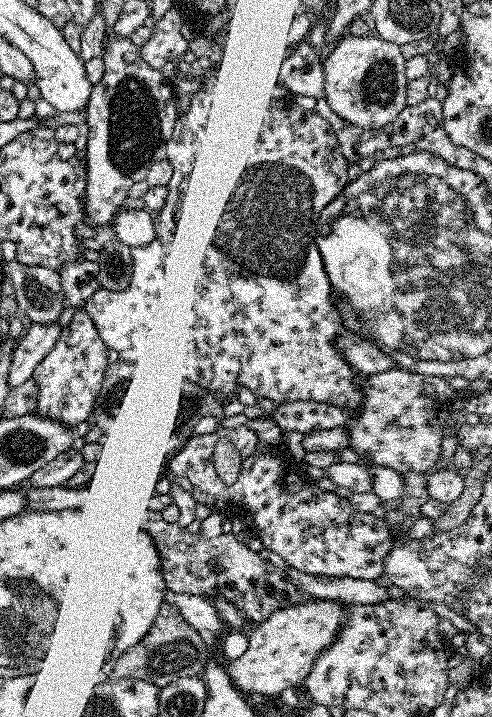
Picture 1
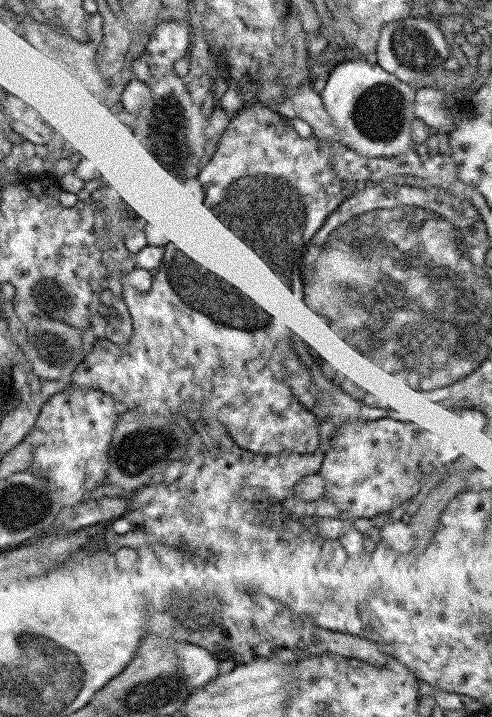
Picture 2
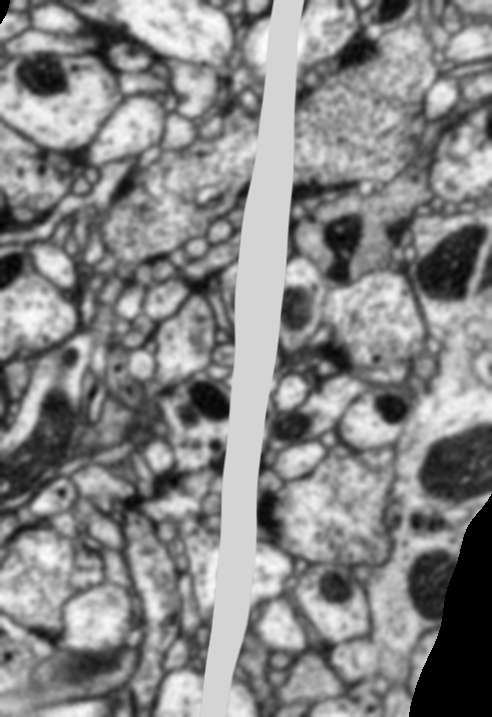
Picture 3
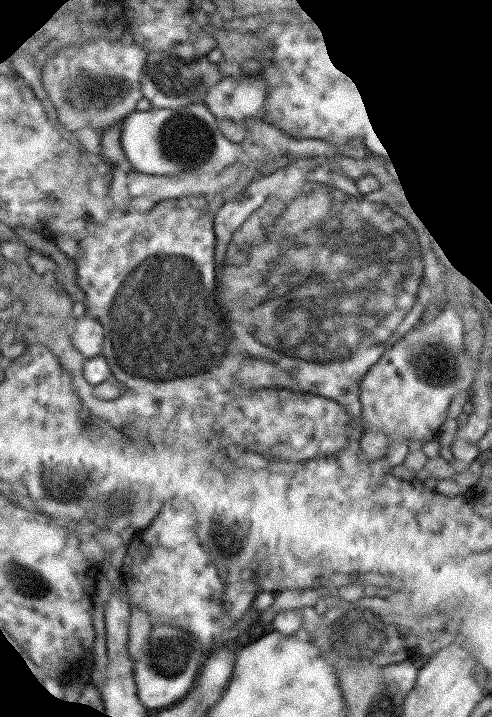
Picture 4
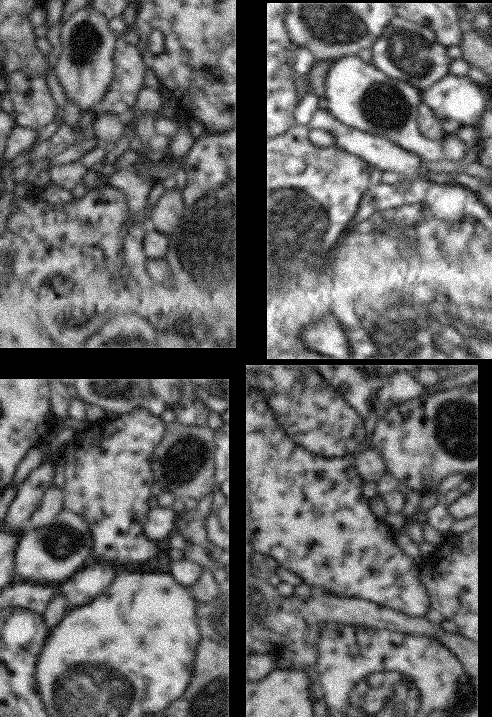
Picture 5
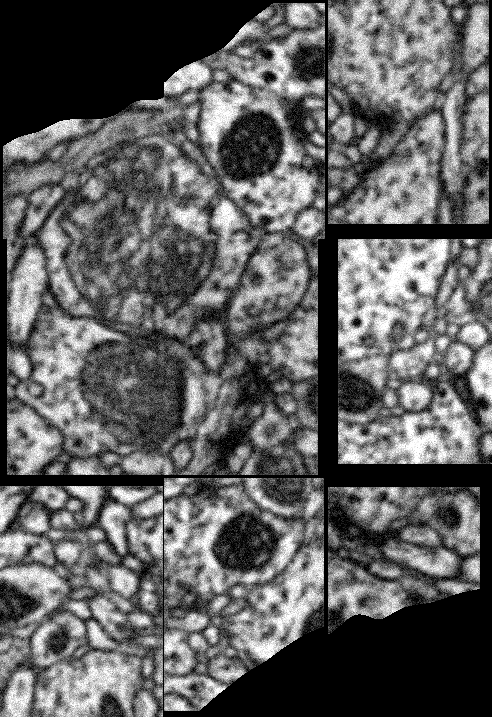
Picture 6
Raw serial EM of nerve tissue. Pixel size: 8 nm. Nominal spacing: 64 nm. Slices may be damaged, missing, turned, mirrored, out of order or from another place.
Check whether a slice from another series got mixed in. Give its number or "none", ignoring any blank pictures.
3

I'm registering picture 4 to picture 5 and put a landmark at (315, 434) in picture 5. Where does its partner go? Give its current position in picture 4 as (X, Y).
(314, 442)

